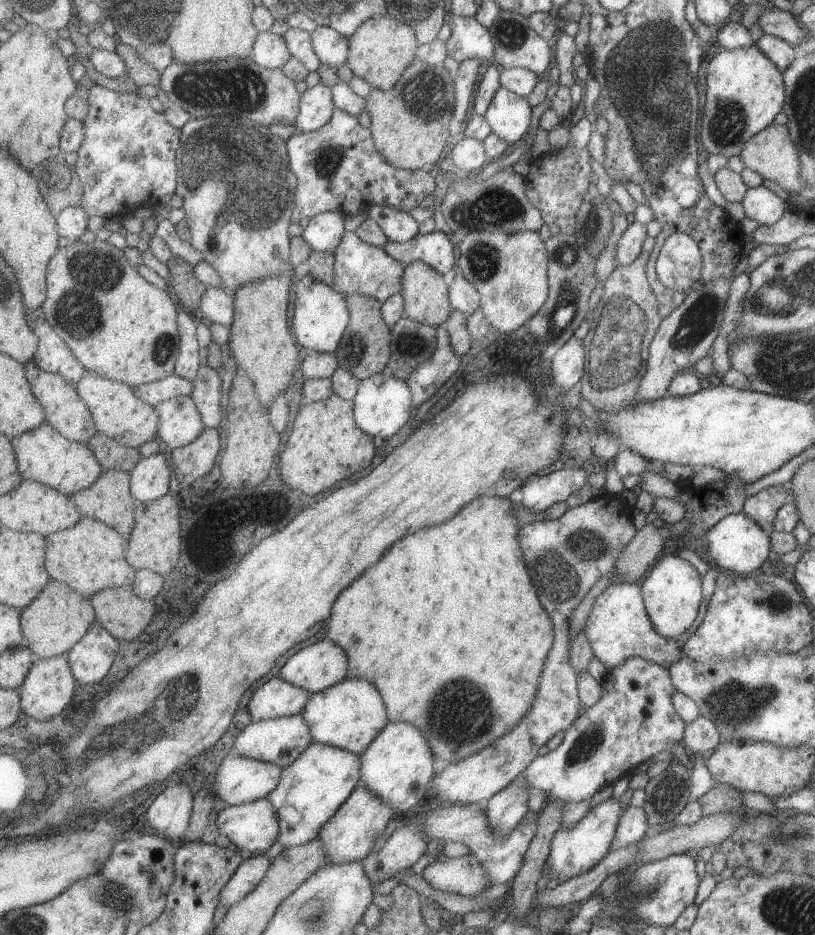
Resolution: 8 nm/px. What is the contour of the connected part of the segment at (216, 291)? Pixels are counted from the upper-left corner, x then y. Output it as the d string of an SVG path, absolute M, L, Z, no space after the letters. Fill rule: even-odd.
M227 287L209 288L204 295L200 314L210 319L214 324L234 328L236 322L236 297Z

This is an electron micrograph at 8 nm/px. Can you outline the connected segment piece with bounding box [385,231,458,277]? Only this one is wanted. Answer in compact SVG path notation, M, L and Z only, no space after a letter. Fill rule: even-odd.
M443 231L421 233L414 240L406 243L390 242L385 250L390 256L407 266L422 260L445 276L451 277L454 275L458 258L456 258L456 248L450 237Z

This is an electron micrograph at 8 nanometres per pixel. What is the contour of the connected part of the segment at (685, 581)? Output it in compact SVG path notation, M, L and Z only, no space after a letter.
M668 554L654 565L654 570L646 576L641 590L648 618L660 636L677 640L692 626L703 601L701 585L702 576L698 568L677 554Z

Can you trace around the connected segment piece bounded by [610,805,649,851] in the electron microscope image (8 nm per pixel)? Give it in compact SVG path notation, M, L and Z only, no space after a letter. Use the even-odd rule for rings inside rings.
M630 805L621 817L617 836L614 836L613 847L610 850L618 850L618 848L628 846L628 844L638 843L644 838L648 829L648 818L644 808Z

